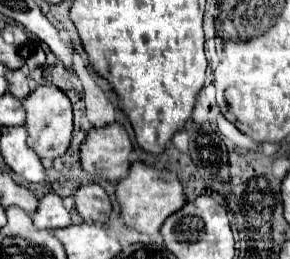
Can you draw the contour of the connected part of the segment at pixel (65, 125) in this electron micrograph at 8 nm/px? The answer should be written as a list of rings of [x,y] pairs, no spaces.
[[[54,84],[36,86],[32,94],[24,100],[26,108],[26,130],[28,130],[28,146],[40,156],[40,158],[58,158],[62,156],[72,138],[72,104],[68,96],[56,88]]]

